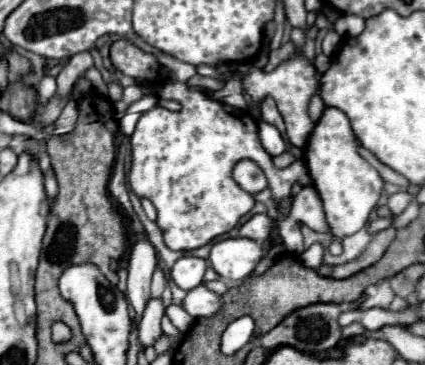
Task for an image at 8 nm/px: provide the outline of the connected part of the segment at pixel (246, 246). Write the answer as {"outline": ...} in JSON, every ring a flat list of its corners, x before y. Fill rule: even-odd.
{"outline":[[233,237,213,245,209,263,223,279,243,281,247,275,253,273,261,257,263,257,263,249,257,241]]}

